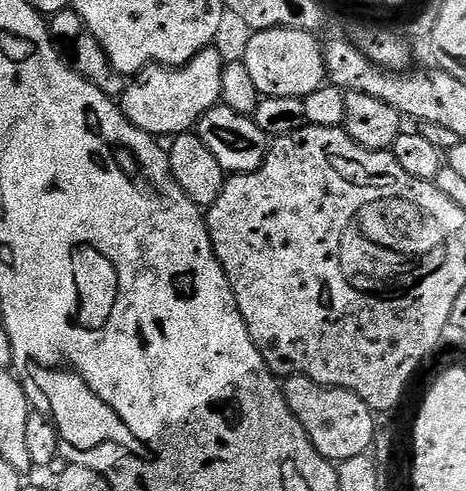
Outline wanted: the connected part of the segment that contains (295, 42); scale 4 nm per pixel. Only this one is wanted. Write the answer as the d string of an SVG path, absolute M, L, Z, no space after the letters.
M275 27L249 34L244 47L242 61L250 69L254 85L258 85L261 96L294 97L303 99L325 86L324 48L313 32L299 31L289 27Z

